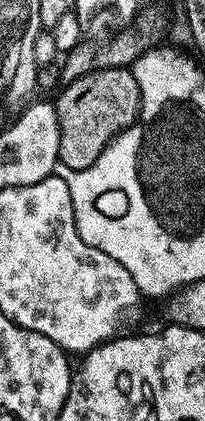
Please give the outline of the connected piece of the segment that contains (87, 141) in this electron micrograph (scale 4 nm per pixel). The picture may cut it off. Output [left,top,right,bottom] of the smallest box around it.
[53,68,142,169]

